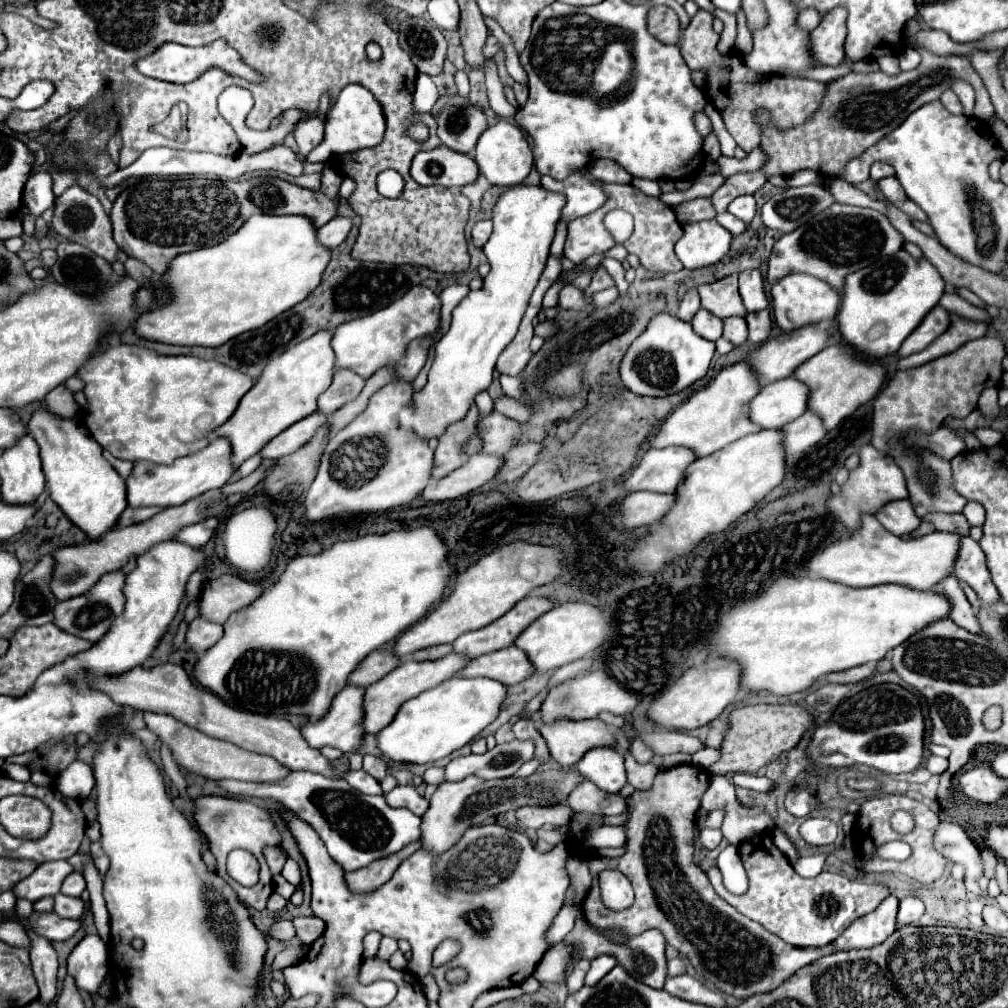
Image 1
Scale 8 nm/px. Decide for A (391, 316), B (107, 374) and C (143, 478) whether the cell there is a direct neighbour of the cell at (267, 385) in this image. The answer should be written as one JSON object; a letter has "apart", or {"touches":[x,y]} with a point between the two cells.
{"A":{"touches":[333,350]},"B":{"touches":[235,408]},"C":{"touches":[231,448]}}

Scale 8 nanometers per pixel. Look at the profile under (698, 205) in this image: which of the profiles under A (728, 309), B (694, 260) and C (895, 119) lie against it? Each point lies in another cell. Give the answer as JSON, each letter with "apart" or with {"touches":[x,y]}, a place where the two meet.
{"A":"apart","B":{"touches":[699,221]},"C":{"touches":[712,206]}}

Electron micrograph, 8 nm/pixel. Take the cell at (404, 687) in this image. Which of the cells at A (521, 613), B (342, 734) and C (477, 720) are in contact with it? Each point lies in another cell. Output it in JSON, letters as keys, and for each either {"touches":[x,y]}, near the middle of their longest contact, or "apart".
{"A":{"touches":[462,654]},"B":{"touches":[364,711]},"C":{"touches":[414,697]}}

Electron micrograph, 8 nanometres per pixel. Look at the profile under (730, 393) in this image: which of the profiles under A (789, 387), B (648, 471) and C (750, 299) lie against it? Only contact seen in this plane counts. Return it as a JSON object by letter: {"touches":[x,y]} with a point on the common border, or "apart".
{"A":{"touches":[748,410]},"B":{"touches":[675,445]},"C":"apart"}

